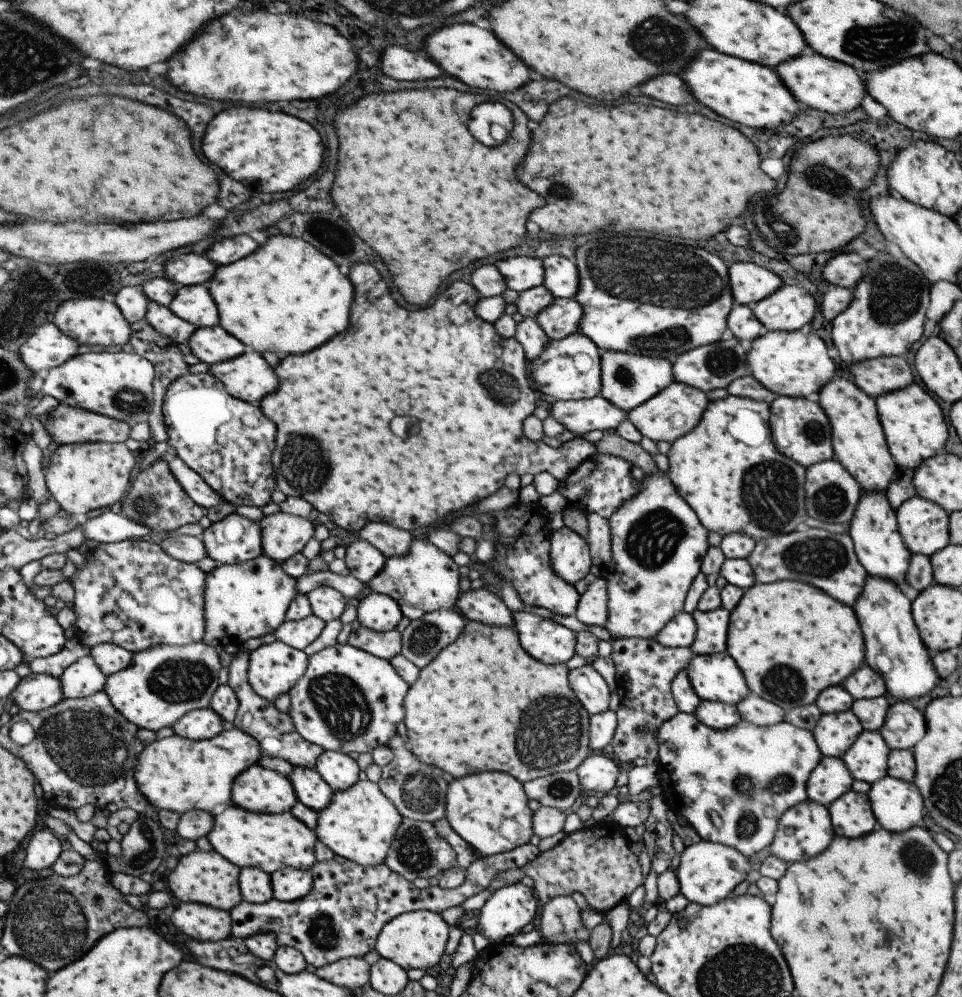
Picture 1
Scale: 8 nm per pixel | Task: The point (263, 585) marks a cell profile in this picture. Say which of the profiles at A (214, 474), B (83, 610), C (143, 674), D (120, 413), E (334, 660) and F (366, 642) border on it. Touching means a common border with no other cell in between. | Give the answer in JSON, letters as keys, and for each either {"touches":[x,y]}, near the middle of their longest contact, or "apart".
{"A":"apart","B":{"touches":[205,607]},"C":{"touches":[211,645]},"D":"apart","E":"apart","F":"apart"}

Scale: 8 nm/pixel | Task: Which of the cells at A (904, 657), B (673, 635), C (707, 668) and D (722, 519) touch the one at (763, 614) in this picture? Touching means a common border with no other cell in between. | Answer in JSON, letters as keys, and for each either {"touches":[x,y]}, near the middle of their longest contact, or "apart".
{"A":{"touches":[860,631]},"B":"apart","C":{"touches":[738,669]},"D":"apart"}

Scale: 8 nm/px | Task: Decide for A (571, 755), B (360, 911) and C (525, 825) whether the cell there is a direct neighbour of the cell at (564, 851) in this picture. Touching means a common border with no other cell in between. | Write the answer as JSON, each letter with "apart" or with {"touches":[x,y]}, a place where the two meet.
{"A":"apart","B":{"touches":[529,860]},"C":"apart"}

